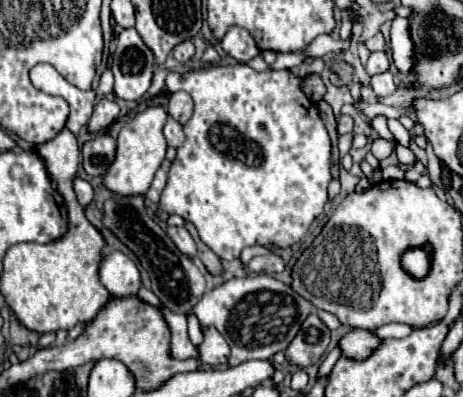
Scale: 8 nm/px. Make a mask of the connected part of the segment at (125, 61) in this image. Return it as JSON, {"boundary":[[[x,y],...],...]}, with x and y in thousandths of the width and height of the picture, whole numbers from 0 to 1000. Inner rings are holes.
{"boundary":[[[292,71],[261,76],[244,136],[244,232],[266,252],[305,252],[322,227],[335,181],[335,146]]]}

